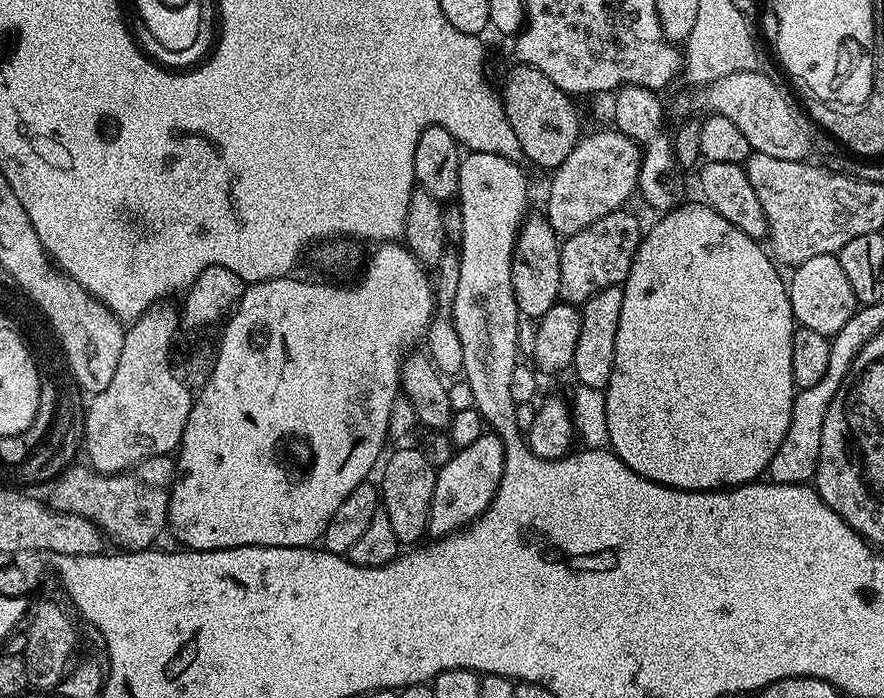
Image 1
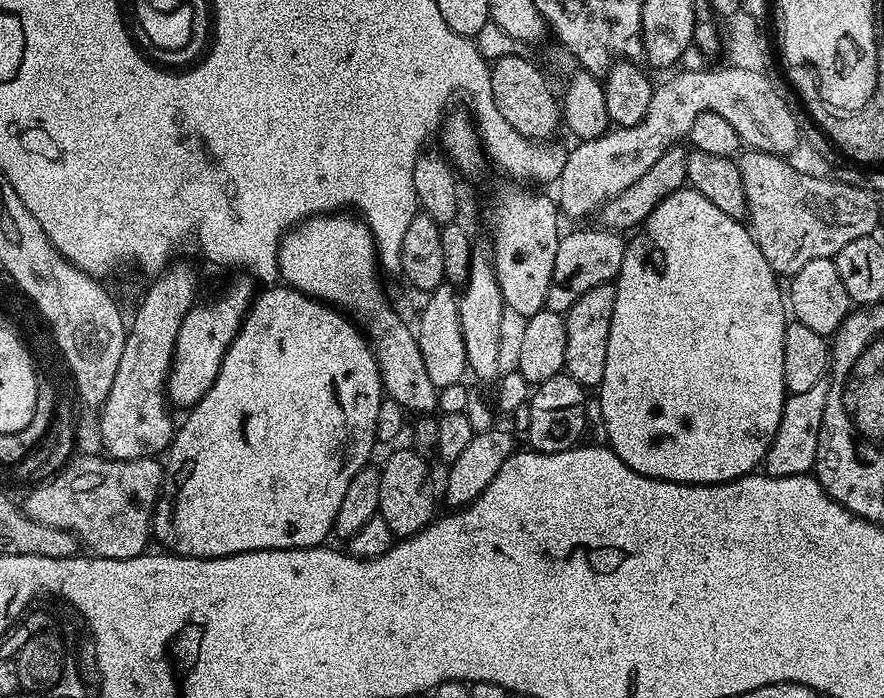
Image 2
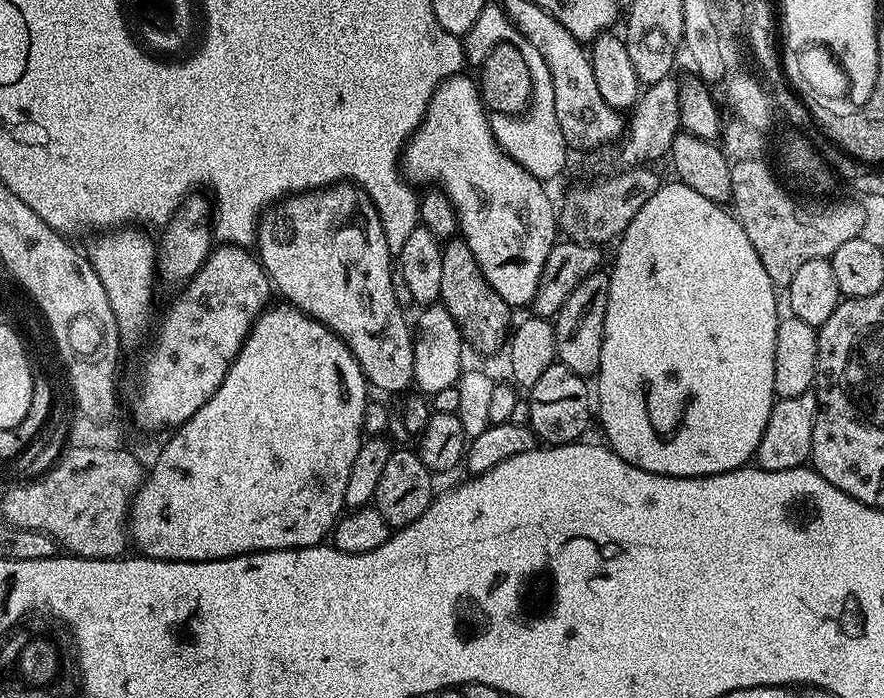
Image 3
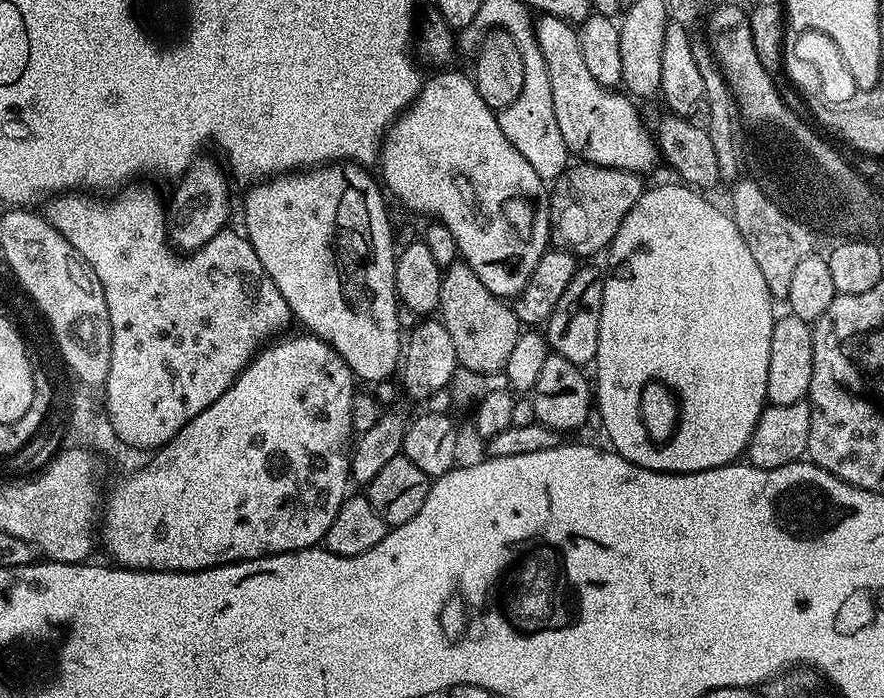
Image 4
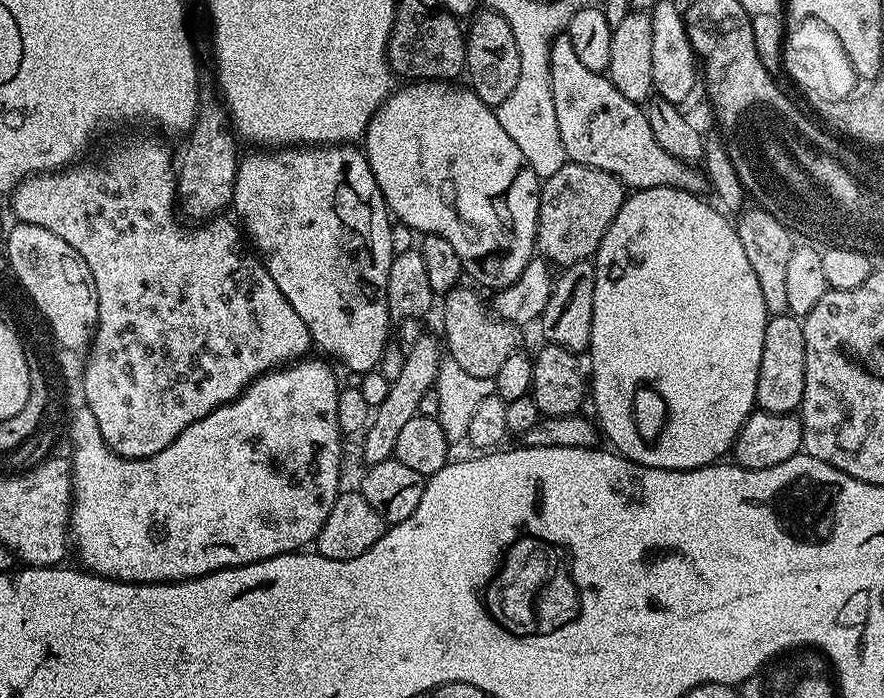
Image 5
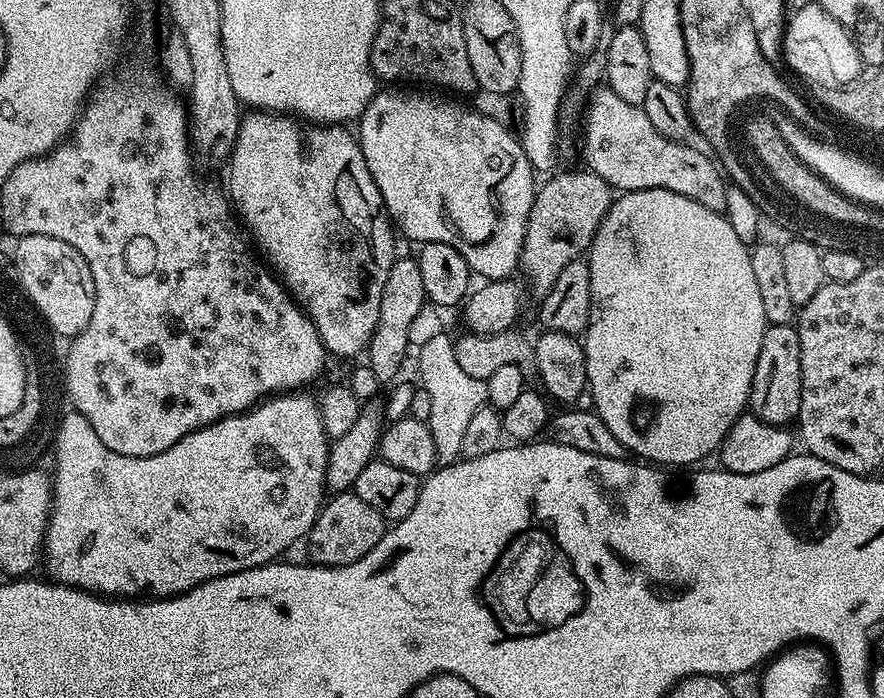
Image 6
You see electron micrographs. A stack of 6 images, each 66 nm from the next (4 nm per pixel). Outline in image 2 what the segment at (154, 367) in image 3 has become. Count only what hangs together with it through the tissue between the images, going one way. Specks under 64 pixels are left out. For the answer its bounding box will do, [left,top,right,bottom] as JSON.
[166,274,253,410]

